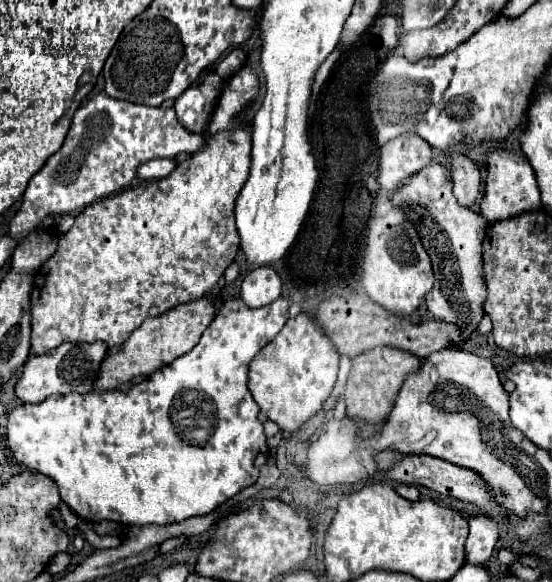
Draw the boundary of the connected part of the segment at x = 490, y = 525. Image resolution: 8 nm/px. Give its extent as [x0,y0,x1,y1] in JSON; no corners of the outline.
[466,516,498,566]

